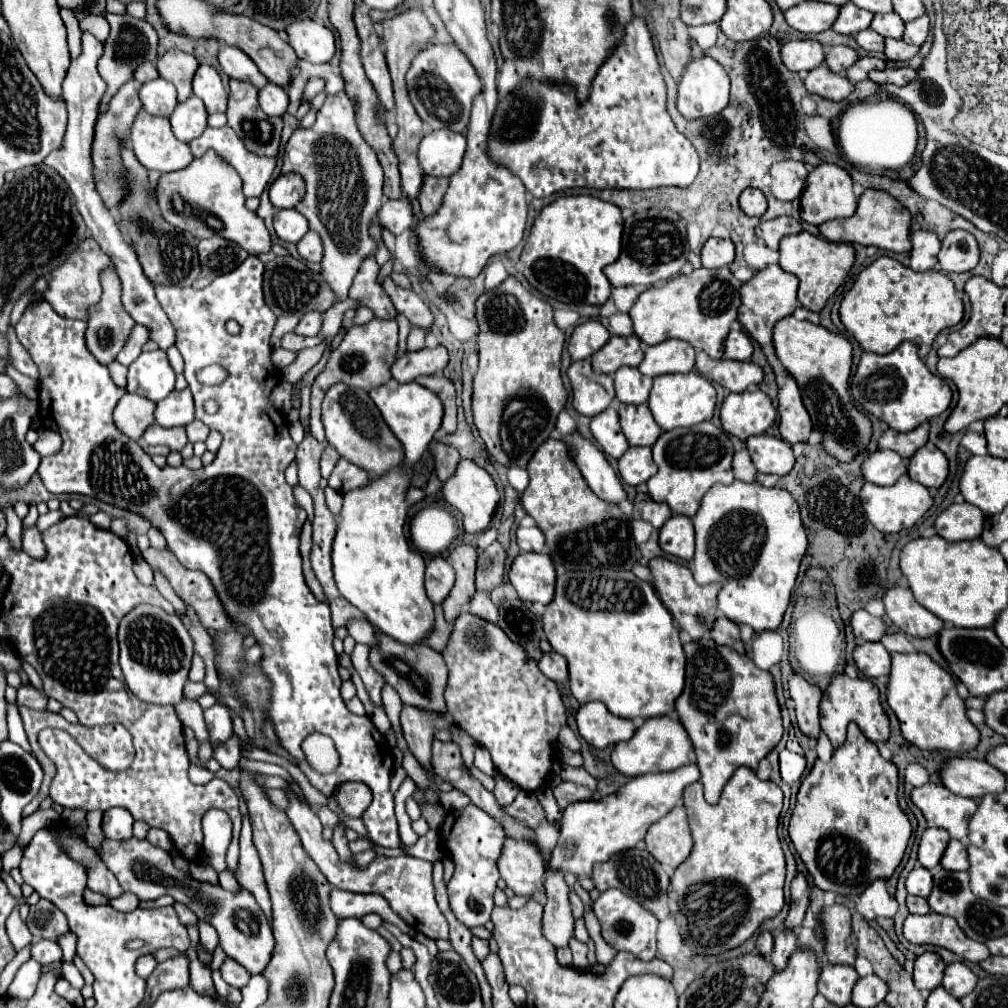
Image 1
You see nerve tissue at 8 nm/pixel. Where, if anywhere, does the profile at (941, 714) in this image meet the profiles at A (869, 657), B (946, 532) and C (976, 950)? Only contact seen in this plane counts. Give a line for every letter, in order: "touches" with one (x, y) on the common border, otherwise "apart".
A: touches (890, 664)
B: apart
C: apart

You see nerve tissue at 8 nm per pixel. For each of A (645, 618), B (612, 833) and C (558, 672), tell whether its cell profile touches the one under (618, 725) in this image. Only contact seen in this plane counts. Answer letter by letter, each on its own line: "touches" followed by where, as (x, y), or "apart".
A: touches (608, 709)
B: apart
C: apart

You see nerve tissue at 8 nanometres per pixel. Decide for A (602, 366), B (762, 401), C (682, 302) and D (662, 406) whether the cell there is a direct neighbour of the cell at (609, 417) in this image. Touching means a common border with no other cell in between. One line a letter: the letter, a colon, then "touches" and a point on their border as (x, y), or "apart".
A: apart
B: apart
C: apart
D: apart

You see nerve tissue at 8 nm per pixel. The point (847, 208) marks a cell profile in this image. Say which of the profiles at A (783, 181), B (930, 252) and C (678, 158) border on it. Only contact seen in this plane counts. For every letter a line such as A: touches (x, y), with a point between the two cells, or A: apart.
A: touches (804, 185)
B: apart
C: apart

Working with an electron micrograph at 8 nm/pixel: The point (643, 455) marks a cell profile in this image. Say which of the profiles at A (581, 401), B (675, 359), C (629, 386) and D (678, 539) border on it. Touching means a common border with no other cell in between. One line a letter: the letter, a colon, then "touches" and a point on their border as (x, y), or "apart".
A: apart
B: apart
C: apart
D: apart

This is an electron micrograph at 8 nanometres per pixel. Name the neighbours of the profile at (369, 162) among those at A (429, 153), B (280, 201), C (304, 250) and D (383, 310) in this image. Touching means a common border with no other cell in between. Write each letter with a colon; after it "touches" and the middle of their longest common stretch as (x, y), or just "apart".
A: apart
B: touches (303, 181)
C: touches (320, 242)
D: touches (357, 272)

